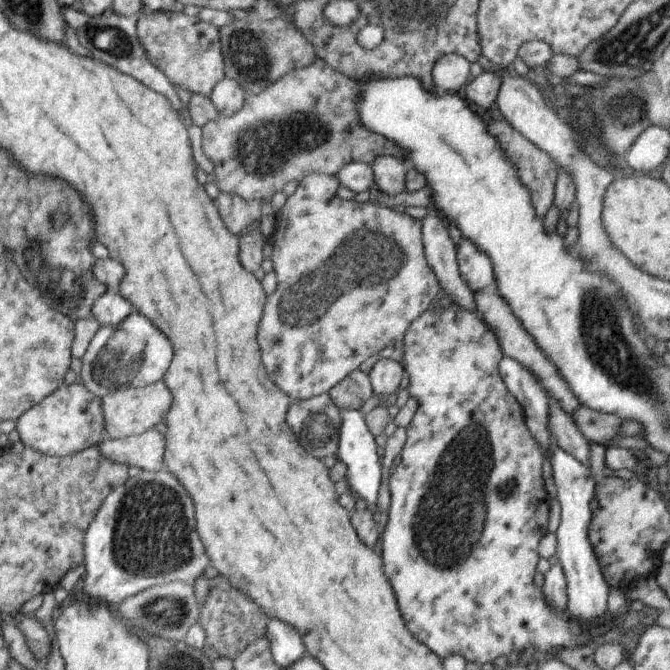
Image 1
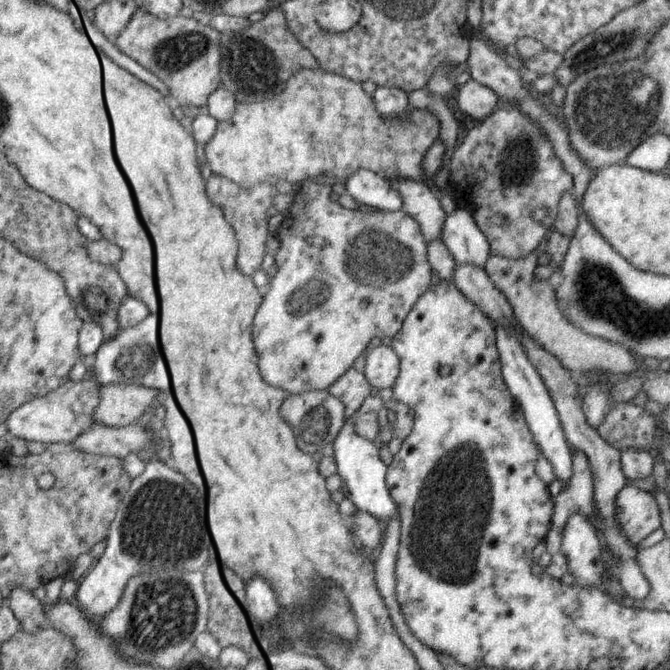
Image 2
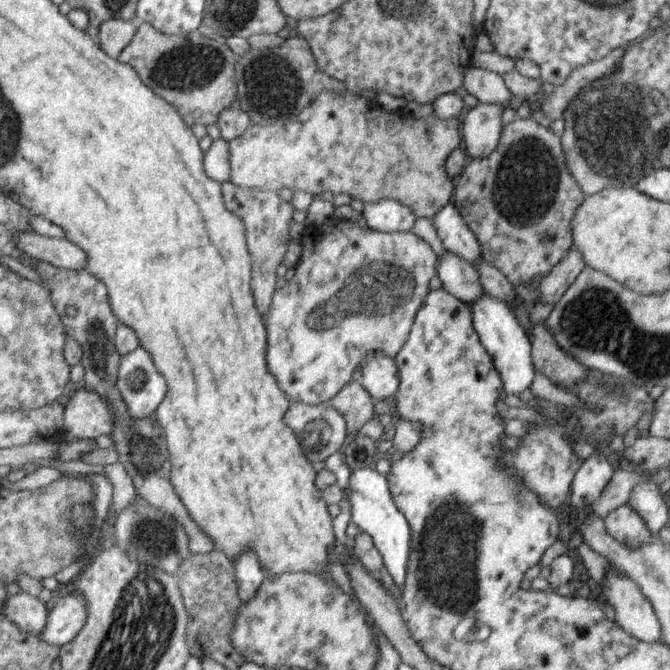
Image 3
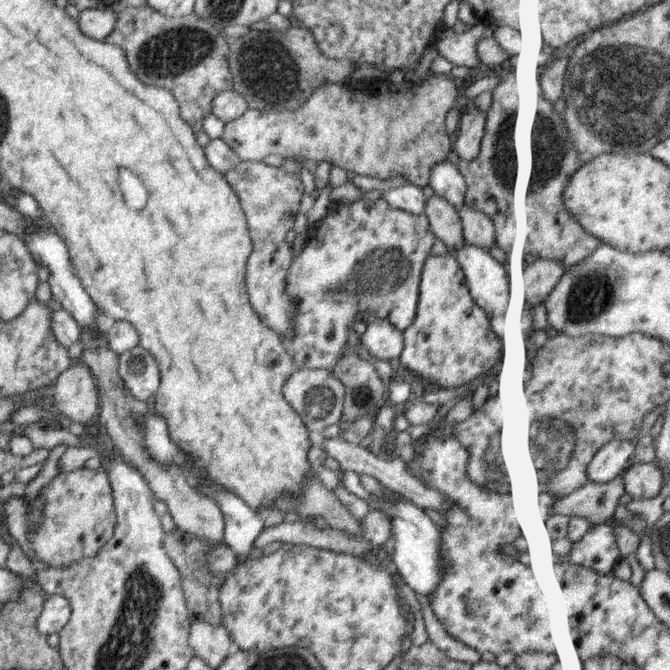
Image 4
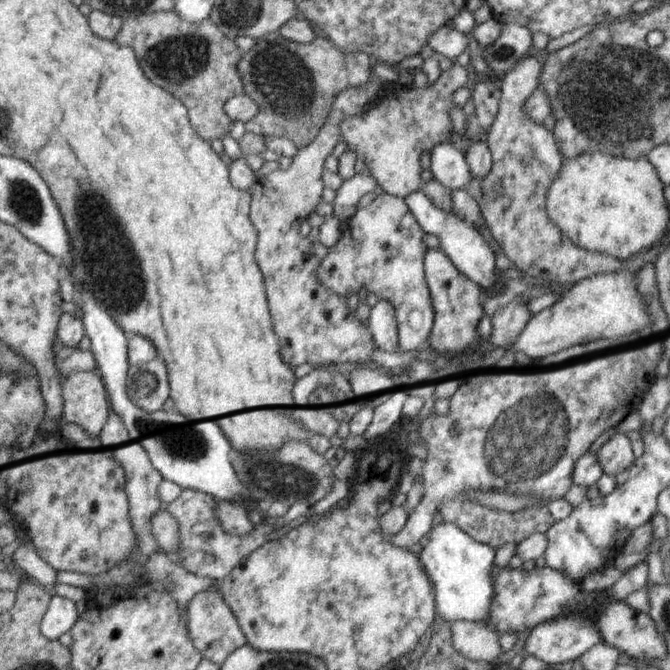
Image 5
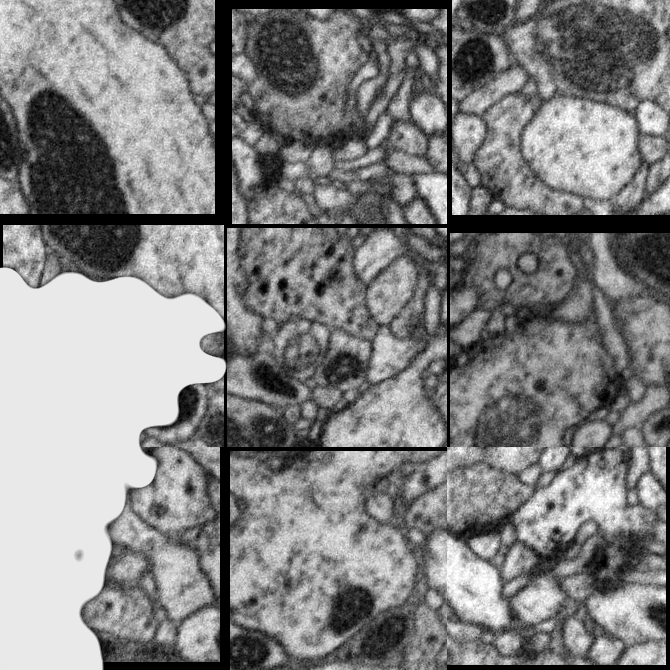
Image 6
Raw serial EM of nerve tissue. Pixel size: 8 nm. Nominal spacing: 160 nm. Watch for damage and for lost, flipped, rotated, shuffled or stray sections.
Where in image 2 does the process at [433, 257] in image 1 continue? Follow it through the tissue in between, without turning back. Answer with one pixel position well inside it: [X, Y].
[419, 200]

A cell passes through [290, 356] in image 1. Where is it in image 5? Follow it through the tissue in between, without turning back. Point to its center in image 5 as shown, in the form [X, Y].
[383, 251]

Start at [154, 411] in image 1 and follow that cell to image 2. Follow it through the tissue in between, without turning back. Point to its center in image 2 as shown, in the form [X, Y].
[120, 405]

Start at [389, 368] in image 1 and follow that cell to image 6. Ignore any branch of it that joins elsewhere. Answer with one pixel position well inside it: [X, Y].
[383, 246]

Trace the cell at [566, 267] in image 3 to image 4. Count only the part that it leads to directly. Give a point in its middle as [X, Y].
[535, 286]

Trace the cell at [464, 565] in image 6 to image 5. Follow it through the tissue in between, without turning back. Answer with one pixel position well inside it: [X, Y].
[463, 571]

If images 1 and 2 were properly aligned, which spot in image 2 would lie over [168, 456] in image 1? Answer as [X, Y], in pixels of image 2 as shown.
[176, 454]

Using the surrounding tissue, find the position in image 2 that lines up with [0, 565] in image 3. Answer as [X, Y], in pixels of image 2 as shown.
[14, 551]

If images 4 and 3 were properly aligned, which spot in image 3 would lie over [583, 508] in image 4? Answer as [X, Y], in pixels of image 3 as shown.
[562, 537]

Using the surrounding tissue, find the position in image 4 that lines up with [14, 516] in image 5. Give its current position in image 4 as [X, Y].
[9, 525]

